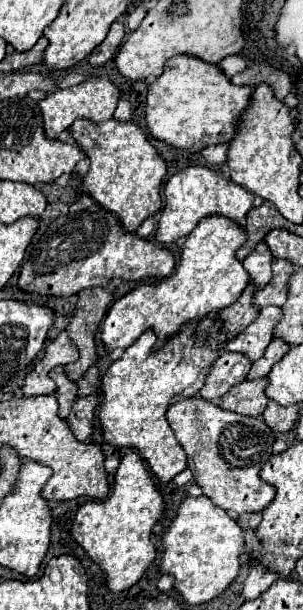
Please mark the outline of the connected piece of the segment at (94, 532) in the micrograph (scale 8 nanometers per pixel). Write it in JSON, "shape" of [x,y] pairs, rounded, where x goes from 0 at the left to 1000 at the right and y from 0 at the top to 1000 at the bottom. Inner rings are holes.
{"shape":[[[419,743],[380,775],[373,805],[340,821],[287,821],[254,838],[234,877],[281,900],[294,916],[347,939],[353,966],[399,972],[446,959],[479,933],[505,923],[518,903],[498,890],[498,864],[538,841],[538,815],[518,805],[452,743]]]}

